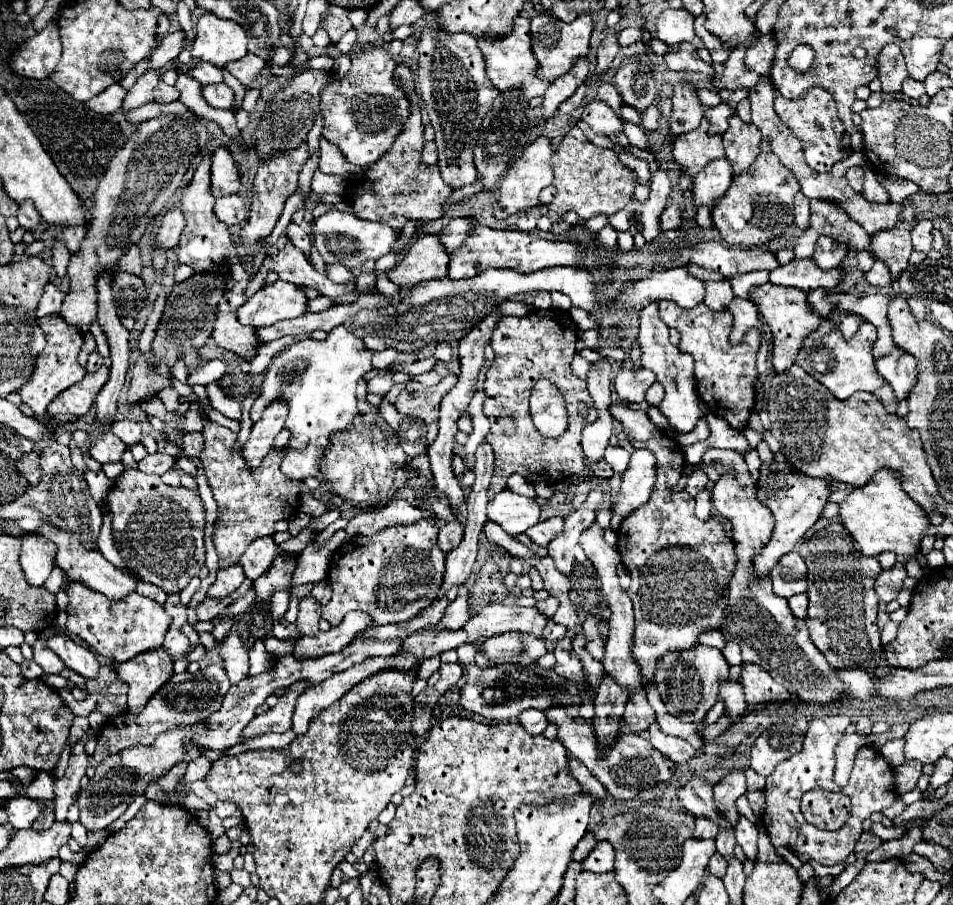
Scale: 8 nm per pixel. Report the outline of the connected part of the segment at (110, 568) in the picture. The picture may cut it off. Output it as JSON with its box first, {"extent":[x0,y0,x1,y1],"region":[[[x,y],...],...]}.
{"extent":[40,527,136,601],"region":[[[40,527],[42,535],[50,537],[56,545],[58,545],[58,555],[56,555],[56,563],[58,567],[62,567],[68,575],[68,581],[80,581],[86,587],[90,587],[92,591],[98,591],[102,595],[106,595],[110,601],[120,601],[126,599],[134,589],[136,589],[136,577],[130,573],[124,573],[120,569],[116,569],[110,561],[106,561],[98,551],[88,551],[86,547],[78,545],[76,539],[70,539],[66,535],[66,531],[58,531],[56,527]]]}

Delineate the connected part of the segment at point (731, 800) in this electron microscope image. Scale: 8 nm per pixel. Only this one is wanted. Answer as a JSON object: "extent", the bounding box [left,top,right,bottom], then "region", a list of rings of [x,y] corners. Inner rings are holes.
{"extent":[714,769,746,825],"region":[[[730,769],[714,785],[714,803],[732,825],[738,821],[738,815],[740,815],[736,811],[736,799],[744,793],[746,793],[746,779],[742,769]]]}

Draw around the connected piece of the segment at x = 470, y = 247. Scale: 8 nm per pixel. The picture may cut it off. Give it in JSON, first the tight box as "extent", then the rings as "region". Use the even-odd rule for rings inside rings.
{"extent":[448,225,586,279],"region":[[[484,225],[474,227],[474,235],[470,239],[466,239],[466,243],[450,253],[450,269],[448,269],[448,277],[450,279],[470,279],[476,273],[482,273],[490,267],[494,269],[516,269],[522,273],[532,273],[532,271],[540,271],[540,269],[548,269],[548,267],[558,267],[558,265],[566,265],[566,267],[576,267],[586,259],[586,247],[580,243],[568,243],[568,241],[546,241],[540,239],[536,235],[524,233],[524,231],[498,231],[498,229],[490,229]]]}

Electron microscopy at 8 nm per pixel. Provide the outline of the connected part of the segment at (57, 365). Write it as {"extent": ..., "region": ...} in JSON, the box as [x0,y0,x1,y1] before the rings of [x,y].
{"extent":[18,315,86,417],"region":[[[58,315],[42,317],[42,319],[38,319],[38,325],[42,327],[42,331],[46,335],[46,347],[40,353],[40,357],[36,359],[36,369],[34,369],[32,379],[18,393],[20,393],[22,401],[26,405],[30,405],[34,415],[40,417],[46,413],[46,407],[56,399],[58,393],[62,393],[64,389],[68,389],[74,383],[84,379],[86,369],[78,363],[78,353],[82,347],[80,331],[70,331],[70,327],[66,327],[66,321],[62,321]]]}

